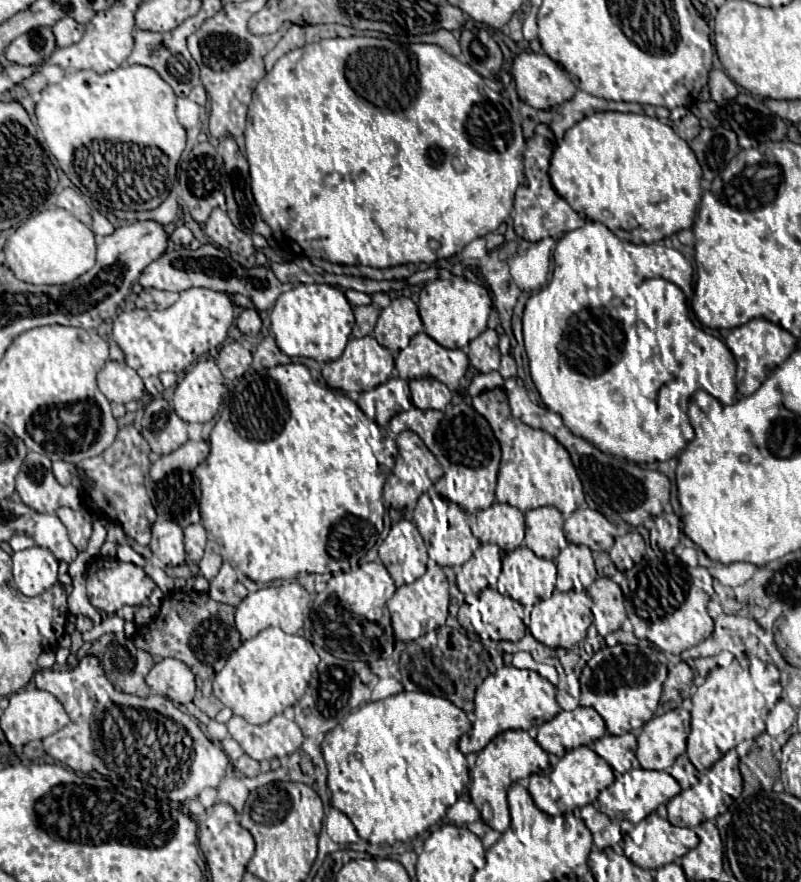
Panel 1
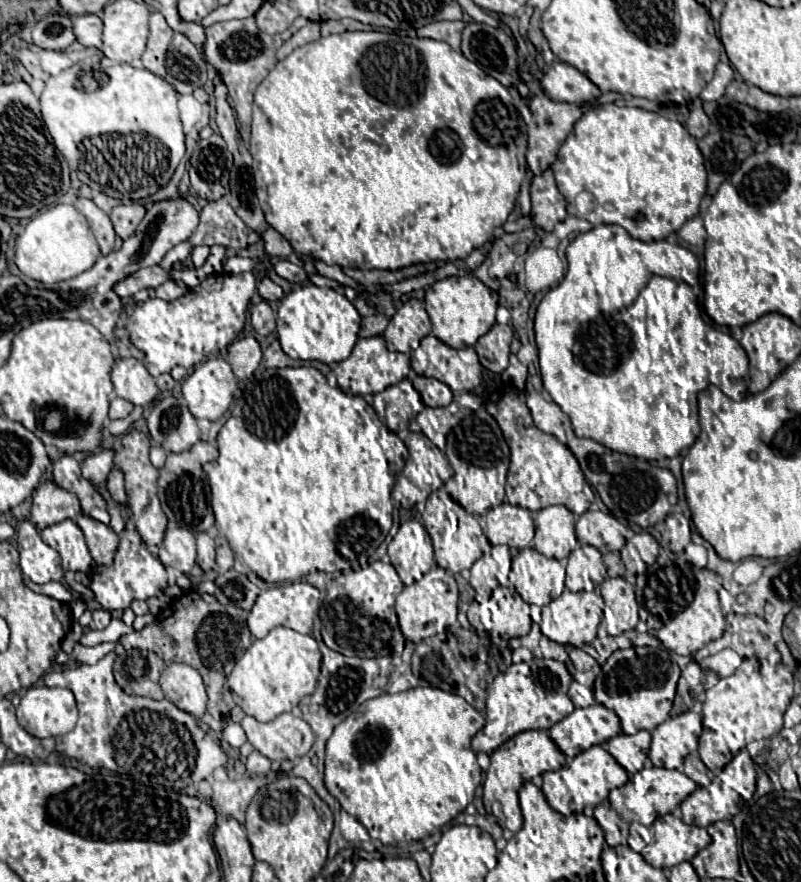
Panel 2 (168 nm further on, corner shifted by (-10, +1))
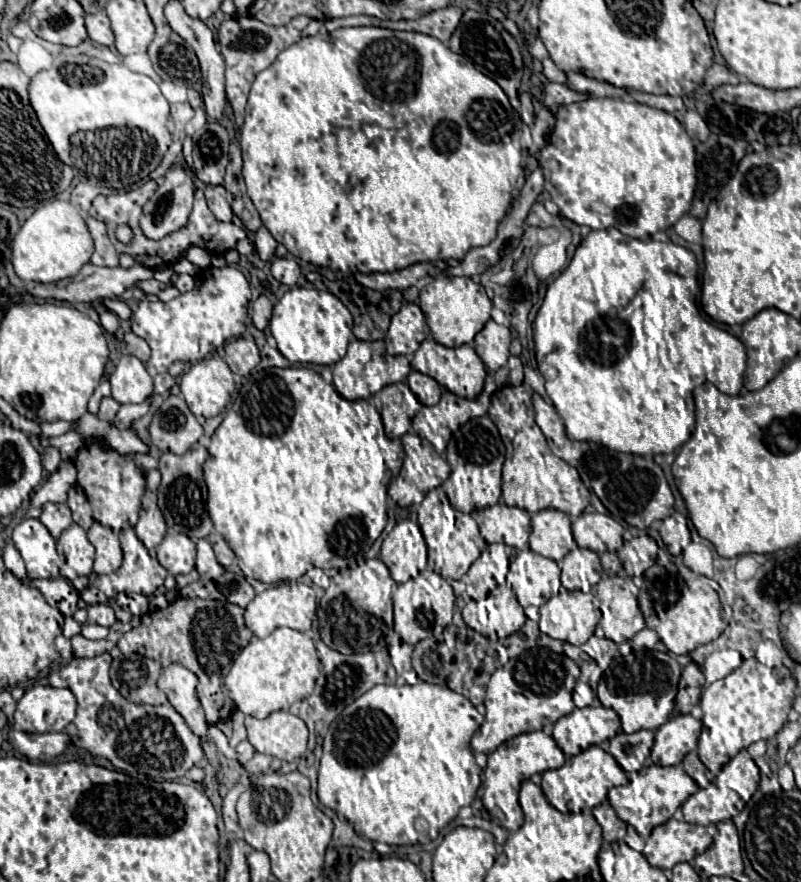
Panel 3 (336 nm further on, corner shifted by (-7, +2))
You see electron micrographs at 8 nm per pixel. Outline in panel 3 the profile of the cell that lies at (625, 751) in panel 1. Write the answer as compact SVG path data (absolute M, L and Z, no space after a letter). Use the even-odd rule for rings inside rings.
M640 730L634 734L618 732L610 740L608 752L616 758L616 762L626 772L634 772L644 766L644 760L650 756L652 742L654 742L654 732L650 732L650 730Z

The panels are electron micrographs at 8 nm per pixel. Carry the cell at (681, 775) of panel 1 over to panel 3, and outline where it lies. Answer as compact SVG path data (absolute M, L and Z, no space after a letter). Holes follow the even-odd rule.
M692 750L692 752L684 758L682 768L684 768L684 772L686 772L690 778L694 778L694 780L696 780L696 784L698 784L700 788L706 788L706 786L710 784L712 774L710 774L710 772L708 772L708 768L700 762L700 758L698 758L698 752L696 752L696 750Z

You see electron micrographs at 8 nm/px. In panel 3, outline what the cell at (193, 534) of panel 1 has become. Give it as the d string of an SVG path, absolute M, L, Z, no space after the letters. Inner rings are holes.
M200 538L200 540L196 542L196 550L198 550L198 556L196 556L196 570L198 570L200 578L202 578L202 580L218 578L218 576L224 572L224 568L218 564L210 542L208 542L206 538Z

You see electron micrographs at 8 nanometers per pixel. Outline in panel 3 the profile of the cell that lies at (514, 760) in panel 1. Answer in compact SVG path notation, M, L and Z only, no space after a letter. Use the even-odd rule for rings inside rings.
M542 730L538 732L526 732L520 736L514 736L500 744L494 752L488 754L488 766L483 772L482 782L482 802L485 809L491 812L495 807L502 810L506 819L502 826L510 832L516 832L522 826L524 814L518 804L518 790L524 780L528 780L536 772L546 772L552 768L560 768L564 764L564 752L558 748L558 744L552 740L552 736L544 734Z

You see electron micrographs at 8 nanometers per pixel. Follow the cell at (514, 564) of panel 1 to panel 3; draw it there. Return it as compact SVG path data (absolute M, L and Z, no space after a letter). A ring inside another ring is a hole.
M524 550L512 558L506 580L524 608L542 606L560 590L560 568L554 560Z

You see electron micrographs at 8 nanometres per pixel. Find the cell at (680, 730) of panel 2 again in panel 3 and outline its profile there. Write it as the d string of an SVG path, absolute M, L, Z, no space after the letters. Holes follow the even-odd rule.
M692 714L676 716L656 730L652 746L652 762L660 766L680 764L682 758L697 746L702 722Z

